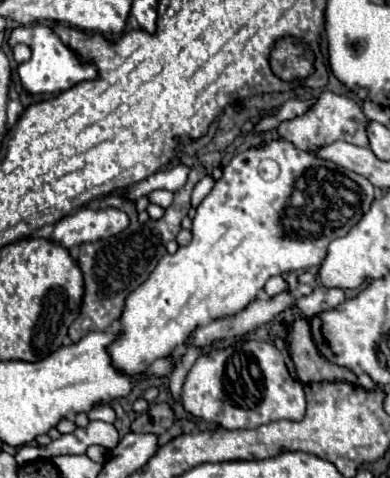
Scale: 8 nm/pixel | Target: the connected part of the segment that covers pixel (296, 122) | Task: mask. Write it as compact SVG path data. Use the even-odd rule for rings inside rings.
M324 91L306 115L290 119L290 121L282 121L278 131L286 141L294 143L298 149L304 149L304 151L310 151L310 149L314 151L314 149L318 149L322 145L330 145L334 141L348 141L352 145L368 147L368 133L366 133L368 123L370 123L370 119L362 113L362 107L354 99L350 99L346 95L336 95L336 93Z

